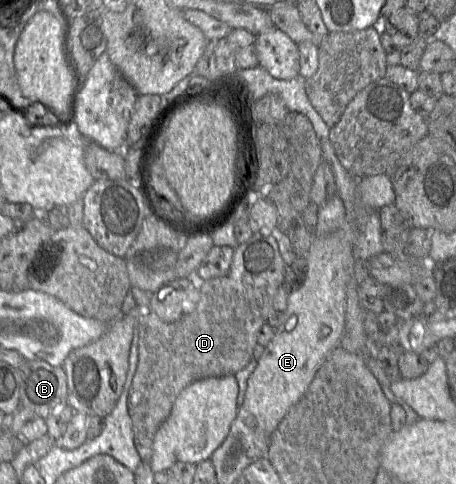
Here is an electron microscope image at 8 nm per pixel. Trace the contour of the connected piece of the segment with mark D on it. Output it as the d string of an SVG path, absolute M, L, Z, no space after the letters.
M275 232L268 236L263 236L262 234L253 233L253 235L247 241L243 242L242 244L239 244L236 248L234 248L232 262L227 275L208 279L205 281L198 281L200 300L193 312L191 312L187 316L175 322L165 322L151 311L142 311L140 314L136 316L136 324L139 331L139 340L138 340L139 358L138 358L137 369L128 393L127 408L128 408L128 414L132 422L134 444L143 462L147 462L150 464L150 460L153 454L153 440L154 440L155 434L160 428L160 426L169 417L176 398L186 387L188 387L190 384L192 384L197 380L201 380L209 377L235 375L237 372L242 370L244 367L246 367L250 363L250 361L253 359L254 348L258 343L257 337L258 337L259 330L264 323L267 323L270 313L274 311L273 300L278 288L284 284L284 275L285 275L285 263L279 251L279 246L277 243L277 233Z

